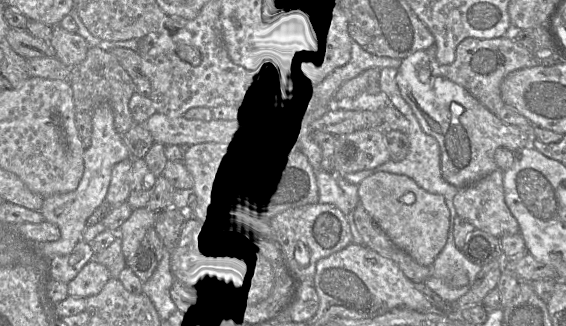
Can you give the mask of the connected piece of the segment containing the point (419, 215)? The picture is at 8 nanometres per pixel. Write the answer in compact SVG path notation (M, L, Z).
M383 171L366 177L357 188L359 202L390 240L420 265L431 266L448 237L450 211L444 196L429 193L406 175Z

